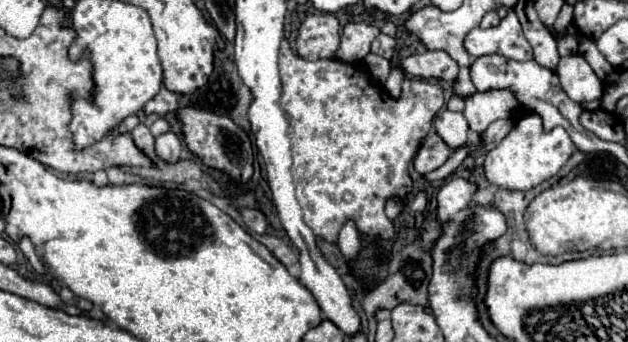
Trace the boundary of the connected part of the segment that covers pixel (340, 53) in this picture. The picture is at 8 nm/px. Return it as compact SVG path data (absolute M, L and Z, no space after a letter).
M365 22L359 24L347 24L341 34L341 46L335 54L341 62L359 62L369 54L371 42L379 34L379 28L369 26Z

